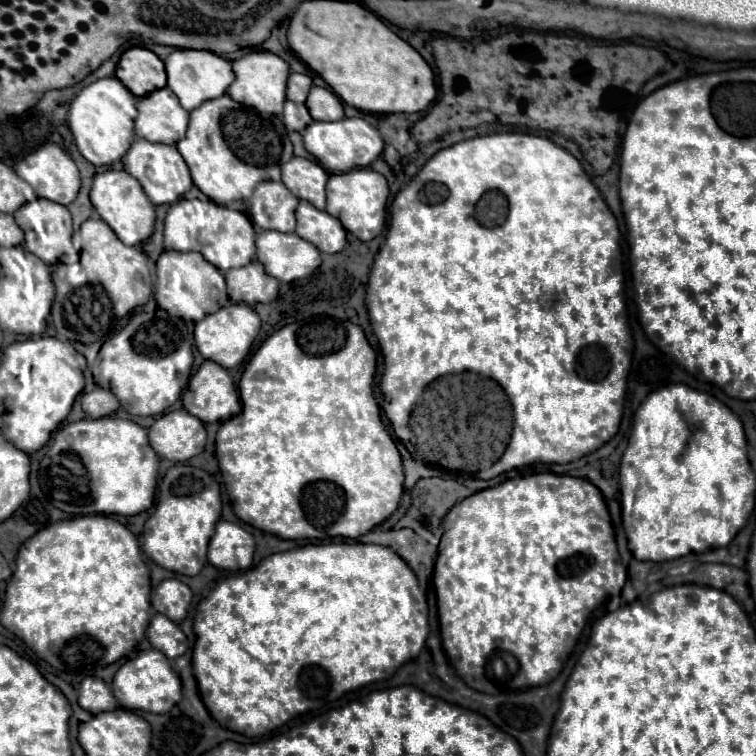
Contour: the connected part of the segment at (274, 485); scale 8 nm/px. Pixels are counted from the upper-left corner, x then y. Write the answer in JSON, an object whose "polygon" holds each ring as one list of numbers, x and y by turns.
{"polygon":[[317,317,303,323,291,323,281,327,259,347,259,351,253,355,239,381,243,411,239,417,235,417,235,421,231,419,219,427,215,441,217,443,215,455,219,461,225,491,233,503,235,515,239,515,241,521,261,531,273,533,281,539,323,539,323,537,357,539,369,533,375,525,383,523,389,515,393,515,393,511,399,507,399,499,403,493,403,465,393,439,385,431,380,406,373,397,373,375,375,375,375,351,367,343,363,329,349,321,343,323,331,317]]}

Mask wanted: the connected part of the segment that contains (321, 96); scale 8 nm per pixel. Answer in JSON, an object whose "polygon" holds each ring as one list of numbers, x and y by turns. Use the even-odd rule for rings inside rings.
{"polygon":[[311,87,305,105,315,121,337,121,343,117,341,101,335,93,323,87]]}

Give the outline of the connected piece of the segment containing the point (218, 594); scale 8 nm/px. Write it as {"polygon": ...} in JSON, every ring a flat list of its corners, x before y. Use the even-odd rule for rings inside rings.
{"polygon":[[331,542,305,545,297,547,285,553,275,553,265,557,257,567,233,575,229,579,223,579,211,593,205,597,195,615,196,642,193,649,193,673,199,683,199,693,209,709,209,713,217,719,219,725,237,731,247,737,259,737,265,735,289,719,305,713,315,711,331,703,333,699,339,699,345,691,353,691,357,687,369,685,373,681,381,681,391,677,403,663,417,657,421,647,425,645,427,633,429,633,428,605,424,590,419,586,417,577,413,575,411,567,401,559,401,555,385,545,363,545,363,543]]}

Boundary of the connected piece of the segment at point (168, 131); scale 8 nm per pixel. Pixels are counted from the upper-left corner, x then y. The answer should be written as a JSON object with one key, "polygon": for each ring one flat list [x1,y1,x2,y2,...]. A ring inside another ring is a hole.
{"polygon":[[169,87,157,89,147,97,137,99,139,117,135,119,135,133,151,143,175,145,185,137,189,113]]}

